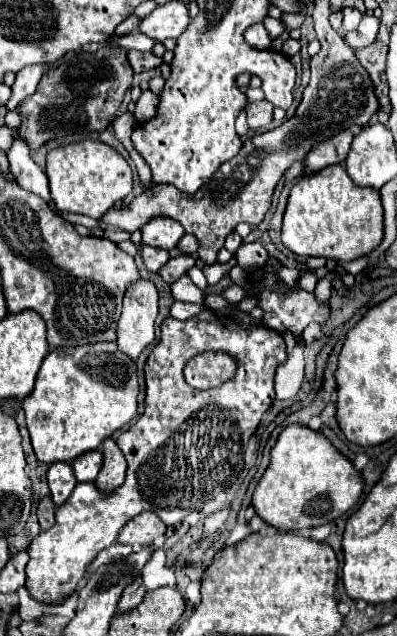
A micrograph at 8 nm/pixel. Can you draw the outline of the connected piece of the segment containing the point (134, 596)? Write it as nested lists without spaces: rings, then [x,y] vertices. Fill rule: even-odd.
[[[138,577],[138,579],[136,579],[134,583],[130,583],[130,585],[126,587],[126,591],[122,593],[122,599],[120,599],[120,603],[118,603],[116,615],[124,615],[124,613],[132,611],[132,609],[142,601],[144,593],[146,593],[146,589],[144,589],[144,585],[142,585],[142,579]]]

